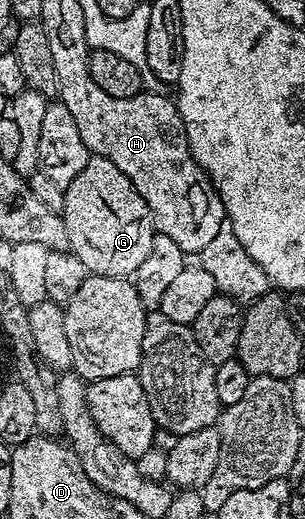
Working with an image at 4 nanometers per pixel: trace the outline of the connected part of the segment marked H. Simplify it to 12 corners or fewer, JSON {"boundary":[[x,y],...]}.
{"boundary":[[55,44],[57,97],[91,155],[201,254],[227,221],[162,92],[108,96]]}

